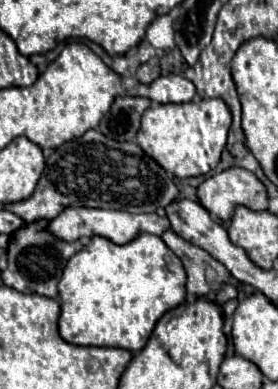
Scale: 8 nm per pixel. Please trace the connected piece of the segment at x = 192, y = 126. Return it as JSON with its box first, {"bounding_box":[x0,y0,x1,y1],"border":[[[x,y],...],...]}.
{"bounding_box":[137,98,231,178],"border":[[[221,98],[187,104],[153,104],[143,114],[137,144],[145,150],[145,154],[177,178],[201,176],[219,164],[221,152],[227,144],[229,126],[231,114]]]}

